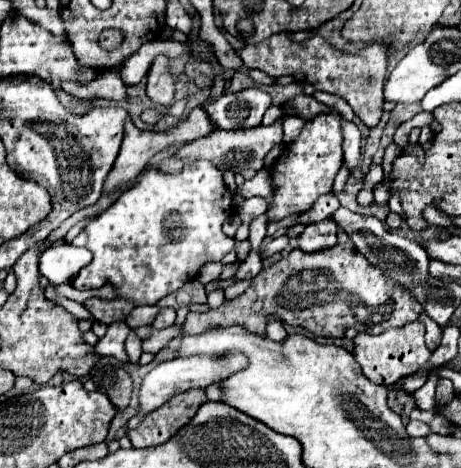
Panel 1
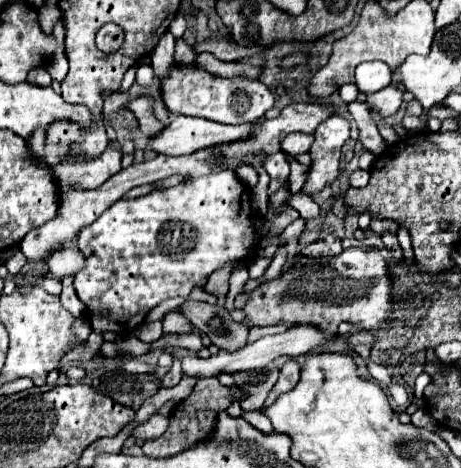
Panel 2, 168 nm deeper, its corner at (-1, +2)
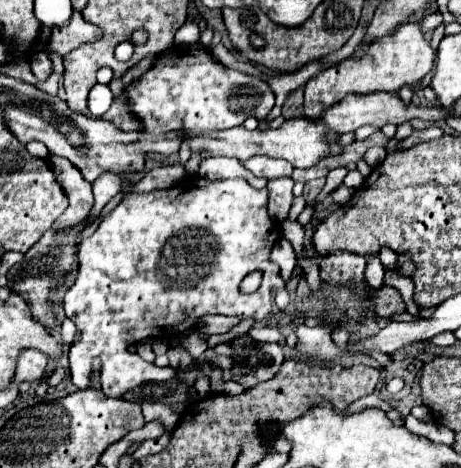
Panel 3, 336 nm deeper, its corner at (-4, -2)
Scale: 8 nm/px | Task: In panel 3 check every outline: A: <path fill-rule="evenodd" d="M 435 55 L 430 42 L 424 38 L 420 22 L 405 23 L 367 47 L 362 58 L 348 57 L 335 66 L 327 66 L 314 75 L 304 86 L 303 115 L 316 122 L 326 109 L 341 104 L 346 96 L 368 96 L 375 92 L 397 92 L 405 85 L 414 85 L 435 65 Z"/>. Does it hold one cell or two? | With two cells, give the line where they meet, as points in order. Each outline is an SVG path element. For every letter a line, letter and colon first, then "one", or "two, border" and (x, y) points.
A: one

